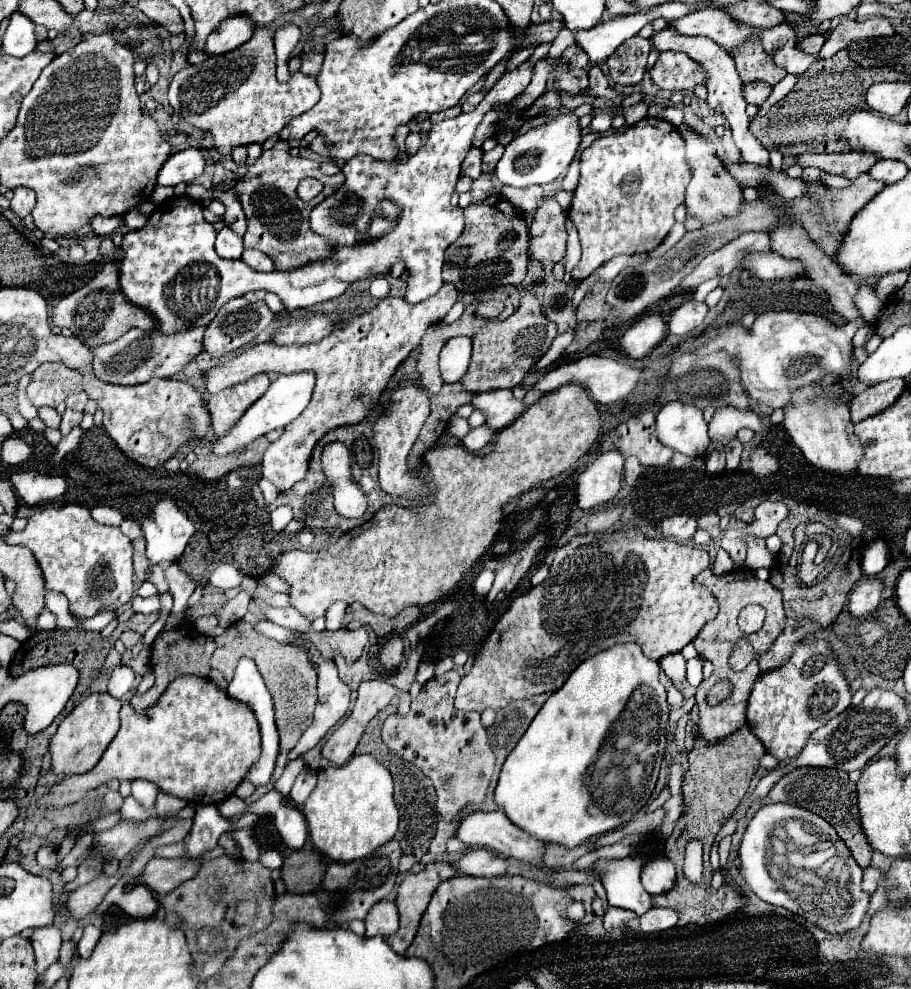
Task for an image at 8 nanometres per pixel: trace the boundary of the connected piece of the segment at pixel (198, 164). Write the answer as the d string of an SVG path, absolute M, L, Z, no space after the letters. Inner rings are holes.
M189 146L177 154L173 154L163 168L159 170L157 184L159 186L175 186L179 182L191 184L205 168L203 152L197 146Z

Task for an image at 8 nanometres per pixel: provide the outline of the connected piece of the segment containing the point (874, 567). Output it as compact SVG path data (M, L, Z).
M875 538L861 550L861 570L865 576L877 576L889 564L889 550L881 538Z

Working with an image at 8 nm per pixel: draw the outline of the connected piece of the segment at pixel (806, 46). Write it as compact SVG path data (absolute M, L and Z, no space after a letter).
M813 34L813 36L807 36L807 38L799 40L797 46L799 46L805 54L815 56L815 54L819 54L819 50L821 50L823 44L825 44L825 36L823 36L823 34Z

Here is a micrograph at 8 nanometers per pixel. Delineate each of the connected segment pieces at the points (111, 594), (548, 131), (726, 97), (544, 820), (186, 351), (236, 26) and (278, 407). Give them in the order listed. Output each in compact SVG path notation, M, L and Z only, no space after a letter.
M67 504L61 508L45 508L37 510L31 518L25 530L13 532L11 528L3 532L1 536L7 544L25 544L35 558L41 564L43 576L45 576L45 586L47 590L65 594L69 600L69 610L77 618L93 618L97 612L103 610L117 610L123 604L127 604L135 592L133 586L133 546L131 540L113 526L103 526L95 522L85 506L79 504Z
M559 114L551 118L545 126L513 138L505 146L505 154L495 166L495 176L503 184L515 186L515 188L527 188L531 184L549 184L567 172L579 144L581 144L581 128L579 128L577 116Z
M665 28L659 34L655 34L651 38L651 44L655 48L659 48L659 52L665 52L665 50L685 52L691 60L701 64L701 70L705 70L705 76L707 76L707 82L705 82L707 104L711 108L721 108L723 110L723 116L727 118L727 124L731 126L733 140L735 140L737 148L741 150L741 158L745 162L749 162L749 164L769 168L769 150L749 132L749 116L745 114L747 102L745 102L745 98L741 94L741 84L743 82L741 82L741 78L739 78L739 74L735 70L735 62L733 62L731 54L727 54L711 38L705 38L705 36L683 36L683 34L677 34L677 30L673 30L673 28Z
M615 644L613 648L603 650L601 654L593 656L593 658L585 660L581 666L577 666L577 670L573 670L573 674L567 678L567 682L555 694L551 694L549 700L543 704L543 708L539 710L539 714L535 716L535 720L531 722L531 726L527 728L527 732L523 734L523 738L519 740L519 744L515 746L515 750L509 754L509 758L505 760L505 764L501 768L499 784L495 788L495 802L501 806L501 810L507 814L507 818L511 822L515 822L515 826L519 826L521 830L529 832L531 836L537 836L539 840L545 840L545 842L563 844L567 848L575 848L593 836L605 834L609 830L619 828L621 824L629 822L651 798L651 792L659 778L659 768L661 768L661 762L665 756L665 748L667 748L670 710L667 698L665 698L665 688L657 676L659 676L657 662L649 660L637 644Z
M201 326L201 328L189 328L177 332L173 336L165 336L157 328L151 332L141 332L133 328L111 344L91 348L95 376L103 382L123 384L123 386L137 386L151 378L169 378L203 350L203 332L205 328Z
M243 16L227 18L223 20L213 34L209 34L209 40L205 42L205 54L217 56L227 54L229 50L235 50L237 46L245 44L253 36L253 22Z
M309 370L297 372L297 374L289 374L289 376L281 374L275 382L271 382L269 390L243 414L239 424L235 428L231 428L227 436L215 440L213 452L219 454L219 456L229 454L229 452L233 452L237 448L245 448L249 442L253 442L259 436L265 436L267 432L275 430L275 428L287 426L291 420L295 420L307 408L307 404L311 400L313 386L315 386L315 374L309 372Z

